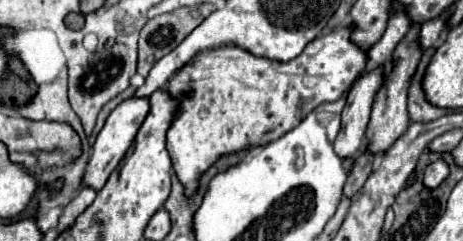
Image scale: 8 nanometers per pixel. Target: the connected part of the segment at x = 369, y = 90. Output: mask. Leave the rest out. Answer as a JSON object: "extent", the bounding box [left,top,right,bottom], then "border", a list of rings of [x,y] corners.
{"extent":[335,69,381,159],"border":[[[381,69],[373,73],[365,73],[363,77],[355,79],[355,83],[351,85],[347,105],[343,109],[341,131],[335,139],[335,153],[341,159],[353,159],[361,149],[371,119],[375,93],[379,87],[381,87]]]}

